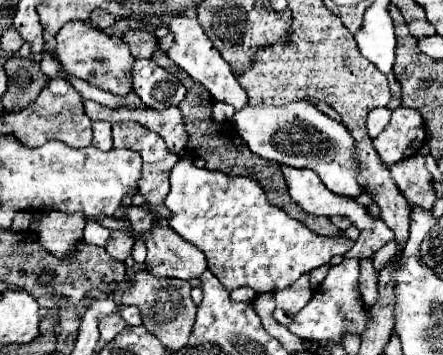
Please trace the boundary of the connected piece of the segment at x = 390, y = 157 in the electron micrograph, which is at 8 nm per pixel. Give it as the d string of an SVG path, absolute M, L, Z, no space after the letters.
M395 108L389 126L373 140L373 146L383 164L391 166L399 160L405 160L421 148L425 140L423 118L417 110Z

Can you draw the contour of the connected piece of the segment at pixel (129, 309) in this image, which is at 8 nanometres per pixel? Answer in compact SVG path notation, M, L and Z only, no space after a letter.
M123 306L119 310L119 314L129 326L139 326L141 324L141 314L139 314L139 308L135 308L135 306Z

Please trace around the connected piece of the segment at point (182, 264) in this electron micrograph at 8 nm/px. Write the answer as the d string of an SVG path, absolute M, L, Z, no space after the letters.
M157 226L149 236L145 236L145 244L145 266L155 276L199 280L199 276L207 270L207 260L203 252L185 242L175 230L167 226Z

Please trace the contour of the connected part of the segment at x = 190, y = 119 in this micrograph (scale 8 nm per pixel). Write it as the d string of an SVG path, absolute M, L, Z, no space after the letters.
M161 50L155 52L153 60L155 60L159 66L163 66L165 70L169 70L171 74L175 74L175 76L185 84L187 96L185 96L185 100L179 104L179 110L181 110L181 116L183 116L183 122L185 122L185 130L187 130L187 134L189 134L189 144L187 144L187 148L195 150L197 156L201 156L201 158L207 162L207 168L209 168L209 170L221 170L221 172L225 172L225 174L249 176L249 178L253 178L253 180L257 180L257 182L261 184L261 188L263 188L265 194L267 194L267 200L269 200L273 206L281 208L281 210L287 212L289 216L297 218L297 220L303 222L309 230L313 230L313 232L317 232L317 234L323 234L323 236L333 236L333 238L335 238L335 236L343 236L343 232L337 230L335 224L331 224L329 218L325 218L325 216L311 216L311 214L303 212L303 210L299 208L299 204L295 204L295 202L291 200L291 196L289 196L289 192L287 192L287 184L285 184L285 180L283 180L283 176L281 176L279 164L267 162L265 158L255 156L255 154L247 148L247 144L243 142L243 138L235 132L235 126L231 128L231 124L225 126L225 124L219 124L219 122L215 122L215 120L211 118L213 100L211 100L211 94L203 88L203 84L195 84L195 80L191 80L191 76L187 76L187 72L183 72L183 68L179 68L177 64L173 64L173 60L171 60L165 52L161 52Z

